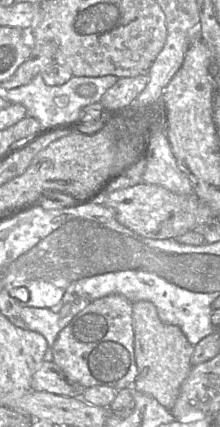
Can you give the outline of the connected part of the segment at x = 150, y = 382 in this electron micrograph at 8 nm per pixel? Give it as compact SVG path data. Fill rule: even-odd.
M149 301L132 303L132 327L138 371L132 388L153 397L170 411L192 368L190 359L194 348L179 327L163 323L159 319L155 305Z

